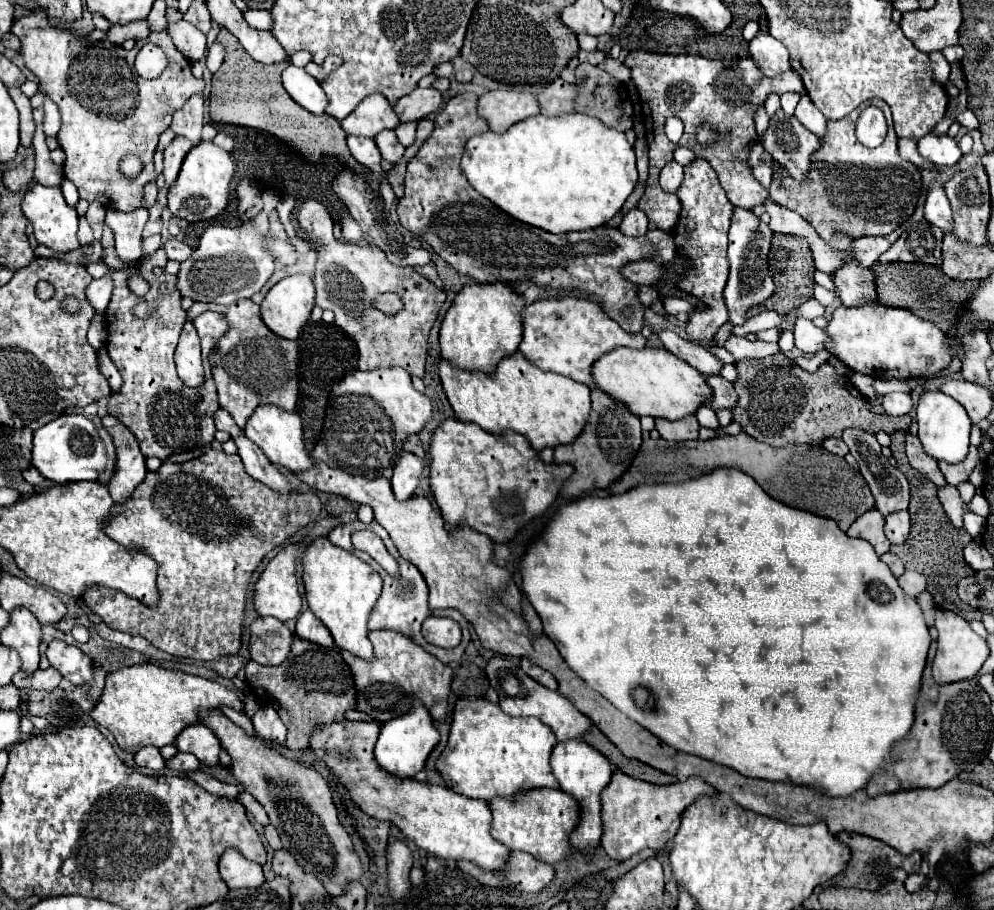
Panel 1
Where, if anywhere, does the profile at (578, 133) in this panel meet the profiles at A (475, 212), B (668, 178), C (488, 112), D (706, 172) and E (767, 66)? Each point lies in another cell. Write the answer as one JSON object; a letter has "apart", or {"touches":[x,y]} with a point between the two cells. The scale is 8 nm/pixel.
{"A":{"touches":[501,208]},"B":"apart","C":{"touches":[513,124]},"D":"apart","E":"apart"}

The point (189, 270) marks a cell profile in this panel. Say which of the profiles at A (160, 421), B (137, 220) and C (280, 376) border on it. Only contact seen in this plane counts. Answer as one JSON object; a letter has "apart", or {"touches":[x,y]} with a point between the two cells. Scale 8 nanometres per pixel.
{"A":{"touches":[177,286]},"B":"apart","C":{"touches":[220,303]}}

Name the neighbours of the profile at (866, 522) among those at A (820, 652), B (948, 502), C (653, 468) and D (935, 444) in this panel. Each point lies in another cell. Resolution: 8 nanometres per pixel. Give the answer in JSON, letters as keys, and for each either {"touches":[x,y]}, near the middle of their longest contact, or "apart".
{"A":{"touches":[866,540]},"B":"apart","C":{"touches":[858,517]},"D":"apart"}

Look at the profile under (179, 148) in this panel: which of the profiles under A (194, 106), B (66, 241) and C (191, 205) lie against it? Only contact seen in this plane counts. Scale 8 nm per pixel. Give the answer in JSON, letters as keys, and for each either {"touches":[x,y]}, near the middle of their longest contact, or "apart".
{"A":{"touches":[186,139]},"B":"apart","C":{"touches":[181,167]}}

